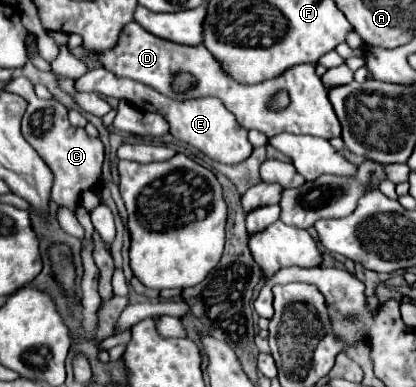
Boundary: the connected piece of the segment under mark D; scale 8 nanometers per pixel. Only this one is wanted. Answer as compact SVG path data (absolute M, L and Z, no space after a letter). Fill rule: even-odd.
M130 22L122 28L122 34L120 34L114 48L104 50L104 52L94 52L94 56L102 64L102 68L110 70L118 78L130 78L130 80L142 82L142 84L158 90L164 96L178 96L170 88L172 76L176 72L190 72L198 80L198 86L190 92L192 98L214 96L218 100L222 100L222 104L236 116L240 126L244 126L246 130L252 130L252 128L260 130L268 138L274 134L280 134L280 132L310 134L310 136L320 136L326 140L340 136L340 122L330 106L328 92L322 86L320 78L316 76L312 64L292 66L290 70L286 70L286 74L282 74L274 80L266 80L266 82L260 82L254 86L244 86L244 84L230 80L226 74L222 74L220 64L214 60L214 56L202 44L184 46L184 44L176 44L170 40L162 40L162 38L146 32L144 28L140 28L136 22ZM282 90L288 92L290 104L282 110L272 110L270 108L272 98Z

